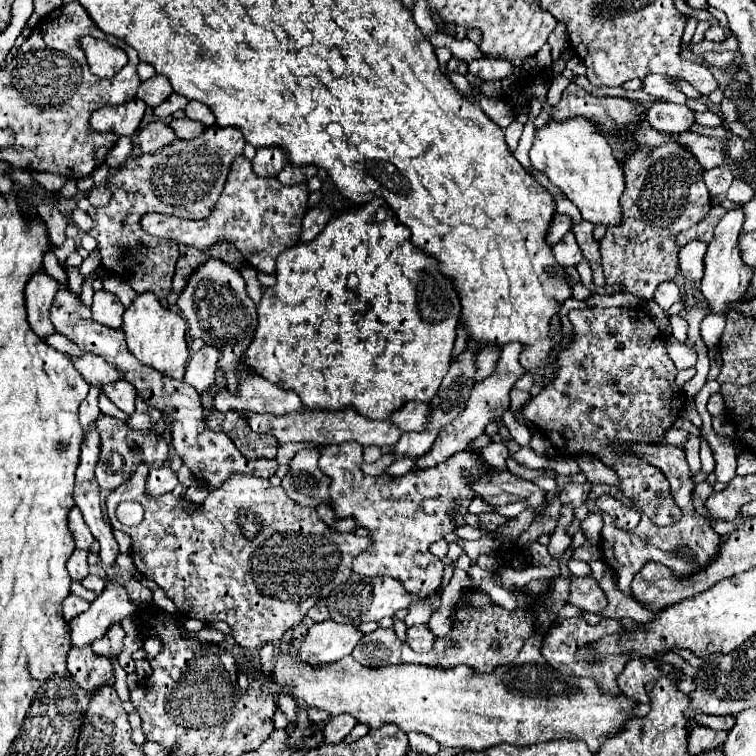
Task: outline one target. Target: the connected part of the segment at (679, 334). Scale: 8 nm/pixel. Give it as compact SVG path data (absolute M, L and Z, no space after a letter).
M678 314L669 316L669 321L672 327L672 336L681 343L685 343L688 332L688 325L686 321Z

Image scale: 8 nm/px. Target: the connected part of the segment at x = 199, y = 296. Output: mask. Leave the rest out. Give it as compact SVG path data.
M210 259L188 279L186 289L178 297L178 307L186 317L192 339L202 339L206 345L220 349L220 367L226 373L226 385L230 391L234 391L238 381L236 371L242 369L250 373L240 363L240 357L254 339L254 329L258 325L256 305L246 295L246 281L236 269L228 267L220 259Z

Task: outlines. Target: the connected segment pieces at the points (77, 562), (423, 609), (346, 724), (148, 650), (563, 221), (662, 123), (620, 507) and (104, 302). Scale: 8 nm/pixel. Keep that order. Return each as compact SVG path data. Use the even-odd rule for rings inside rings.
M76 549L70 555L70 559L66 563L66 569L68 569L72 581L82 581L88 575L88 561L86 561L86 557L88 557L88 551L84 551L84 549Z
M426 599L414 601L414 603L410 605L410 613L406 615L404 623L406 623L406 627L412 627L412 625L426 625L426 623L430 621L430 615L432 615L432 611L430 611L430 605L428 605Z
M332 717L324 727L324 743L340 743L356 725L354 717Z
M146 639L142 649L144 649L144 653L146 653L146 655L144 655L144 659L148 659L148 661L150 661L150 659L154 659L154 657L160 653L162 643L160 643L158 639Z
M556 213L554 215L554 221L552 221L552 227L550 227L550 233L548 233L548 243L550 245L556 245L558 241L562 241L562 237L572 229L572 219L568 215L560 215Z
M658 101L646 113L650 125L662 133L682 133L688 131L694 123L694 111L686 105Z
M610 495L604 497L604 513L616 517L614 521L616 521L616 525L620 529L634 529L638 525L638 521L640 521L640 513L636 509L632 509L632 507L620 503L620 501L616 501Z
M100 289L94 293L94 305L92 305L92 317L100 325L106 325L110 329L120 329L122 327L122 313L124 305L114 297L112 293Z

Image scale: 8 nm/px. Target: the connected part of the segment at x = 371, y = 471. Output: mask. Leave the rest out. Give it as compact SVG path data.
M386 453L386 455L382 455L382 459L378 459L374 463L364 463L361 469L367 475L377 476L382 474L382 469L386 469L392 461L394 461L394 455Z

